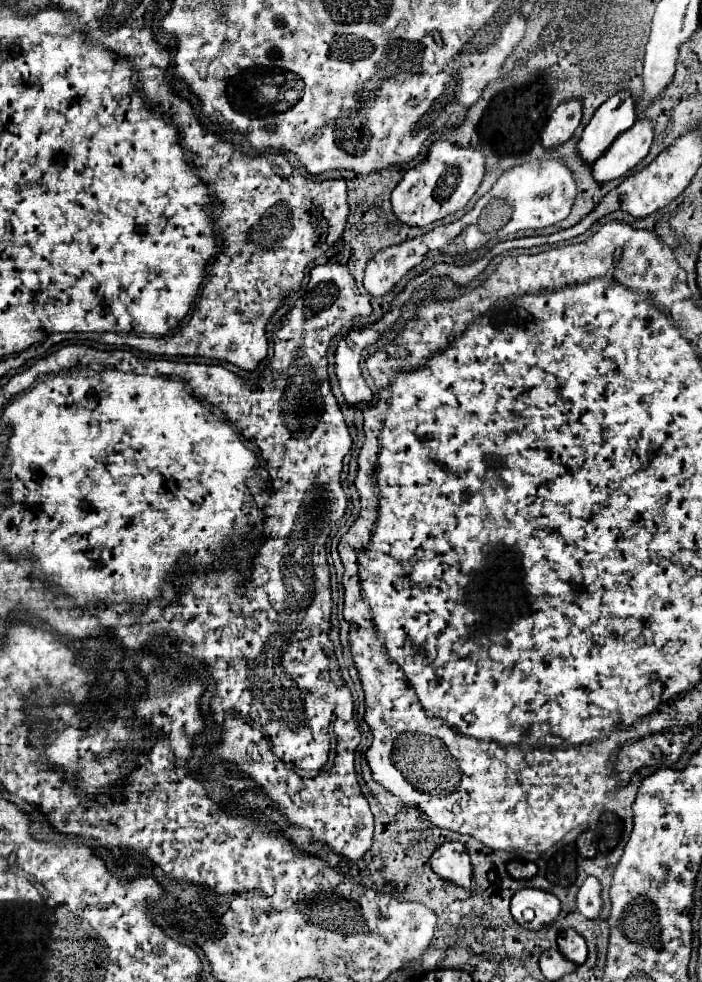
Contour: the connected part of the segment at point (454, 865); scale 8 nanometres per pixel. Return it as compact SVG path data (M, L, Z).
M444 843L432 855L432 871L458 887L464 887L466 893L472 893L472 863L470 853L462 843Z

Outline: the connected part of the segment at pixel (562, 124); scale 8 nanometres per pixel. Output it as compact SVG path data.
M580 101L560 103L554 109L548 125L542 131L542 145L546 149L556 149L558 145L572 139L576 127L580 125L580 119L582 119L582 103Z

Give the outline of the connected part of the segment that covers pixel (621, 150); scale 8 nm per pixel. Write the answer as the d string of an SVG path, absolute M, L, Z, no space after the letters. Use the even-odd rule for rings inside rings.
M638 119L634 127L618 135L604 157L592 165L594 181L608 183L632 171L648 155L652 137L652 123L648 119Z

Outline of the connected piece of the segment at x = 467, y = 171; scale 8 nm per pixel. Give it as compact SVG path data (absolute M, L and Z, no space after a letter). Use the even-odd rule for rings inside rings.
M436 141L430 147L430 155L424 163L414 169L408 169L402 181L392 191L392 213L400 223L408 227L426 227L432 225L446 215L464 209L466 203L476 193L480 181L484 177L484 155L476 149L456 147L448 141Z

